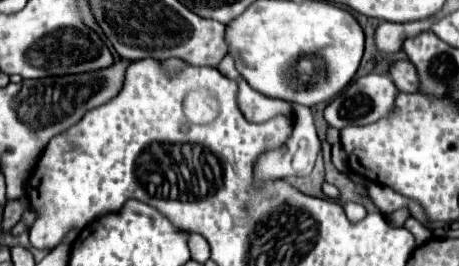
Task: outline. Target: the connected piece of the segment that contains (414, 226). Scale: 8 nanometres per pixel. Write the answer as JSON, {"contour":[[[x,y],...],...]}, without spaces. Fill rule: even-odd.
{"contour":[[[409,217],[407,221],[405,221],[405,227],[413,233],[413,237],[415,237],[415,241],[417,241],[417,245],[423,245],[423,243],[427,243],[433,235],[431,235],[431,231],[423,225],[423,223],[419,223],[417,219],[413,219],[413,217]]]}

